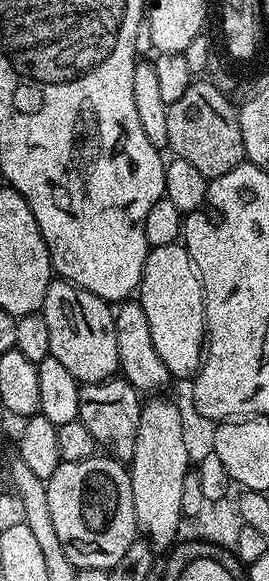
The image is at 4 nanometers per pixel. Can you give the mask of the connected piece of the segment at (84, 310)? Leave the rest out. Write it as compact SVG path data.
M54 281L46 289L42 314L46 321L46 325L50 328L50 355L55 357L58 361L62 361L62 365L66 365L66 369L70 369L70 373L74 373L74 377L79 383L81 383L81 385L85 383L101 383L102 380L113 378L113 376L119 372L120 362L118 361L118 337L114 333L114 311L105 299L99 299L94 293L90 293L86 289L82 289L73 283L67 281Z

